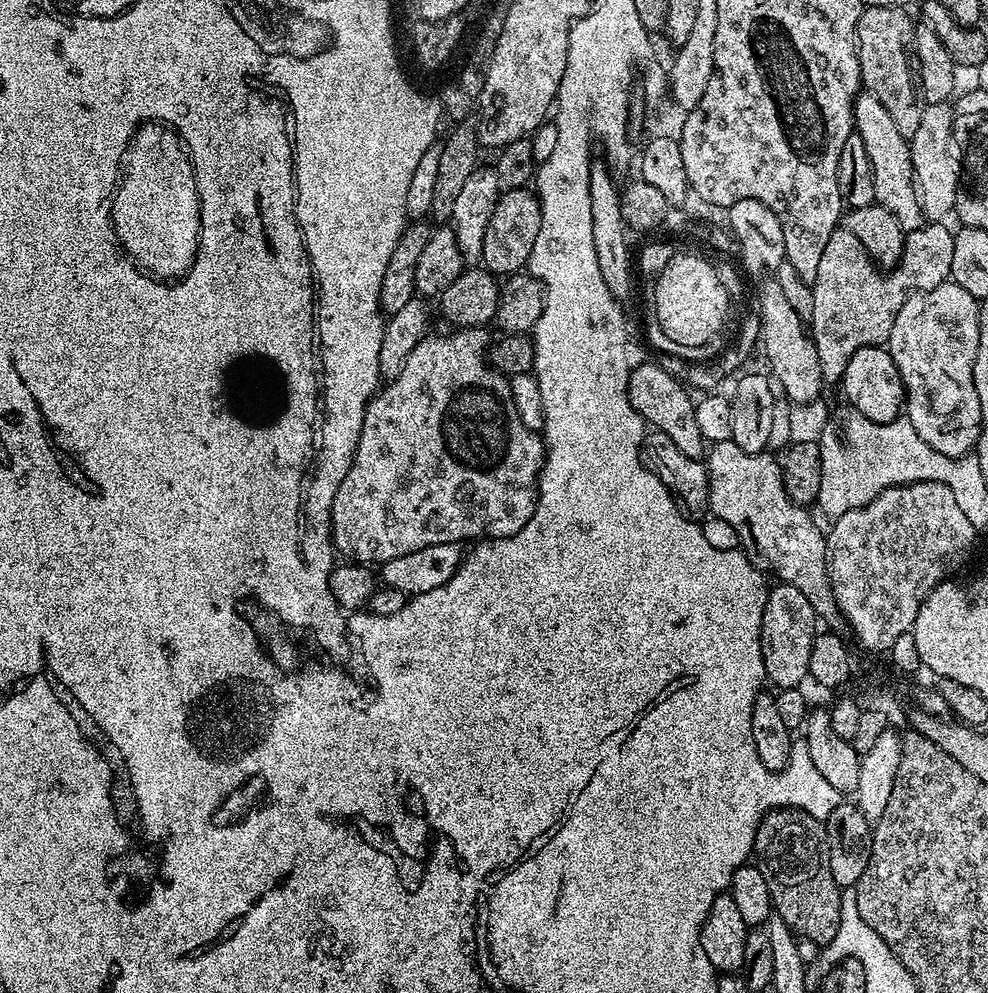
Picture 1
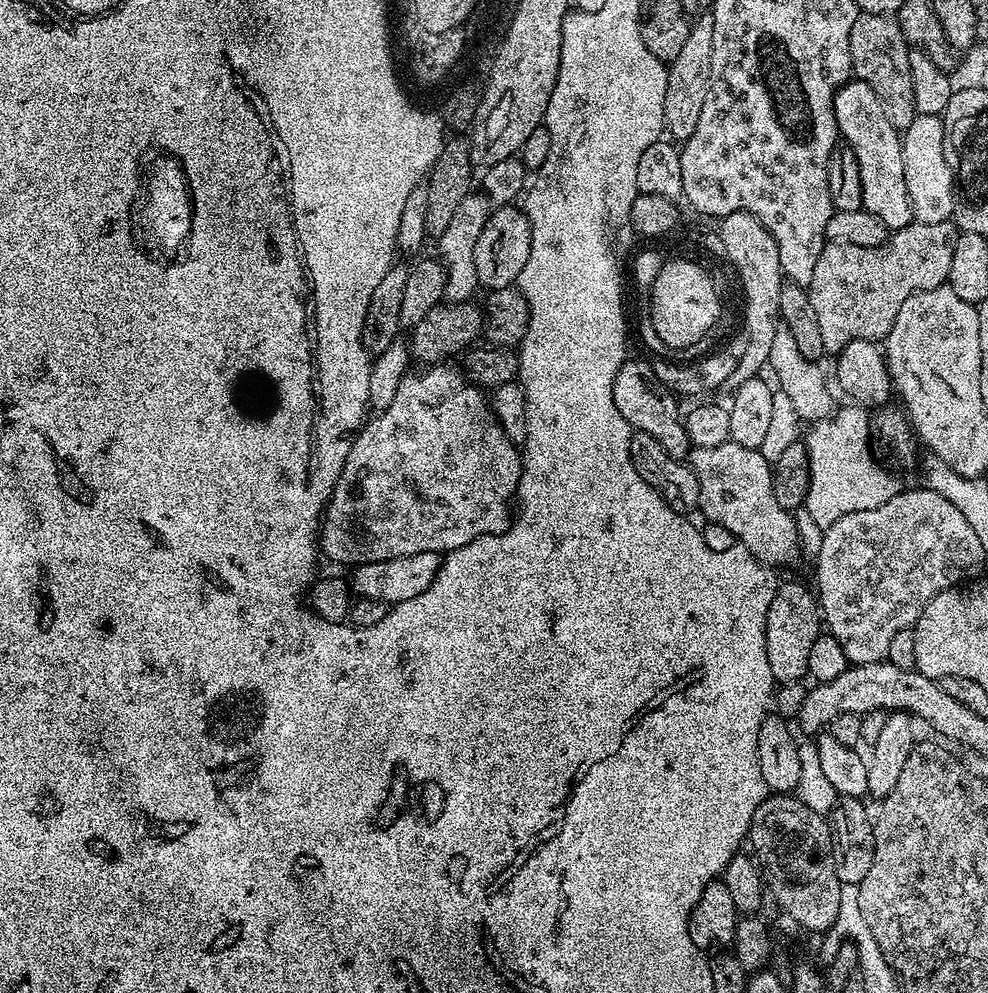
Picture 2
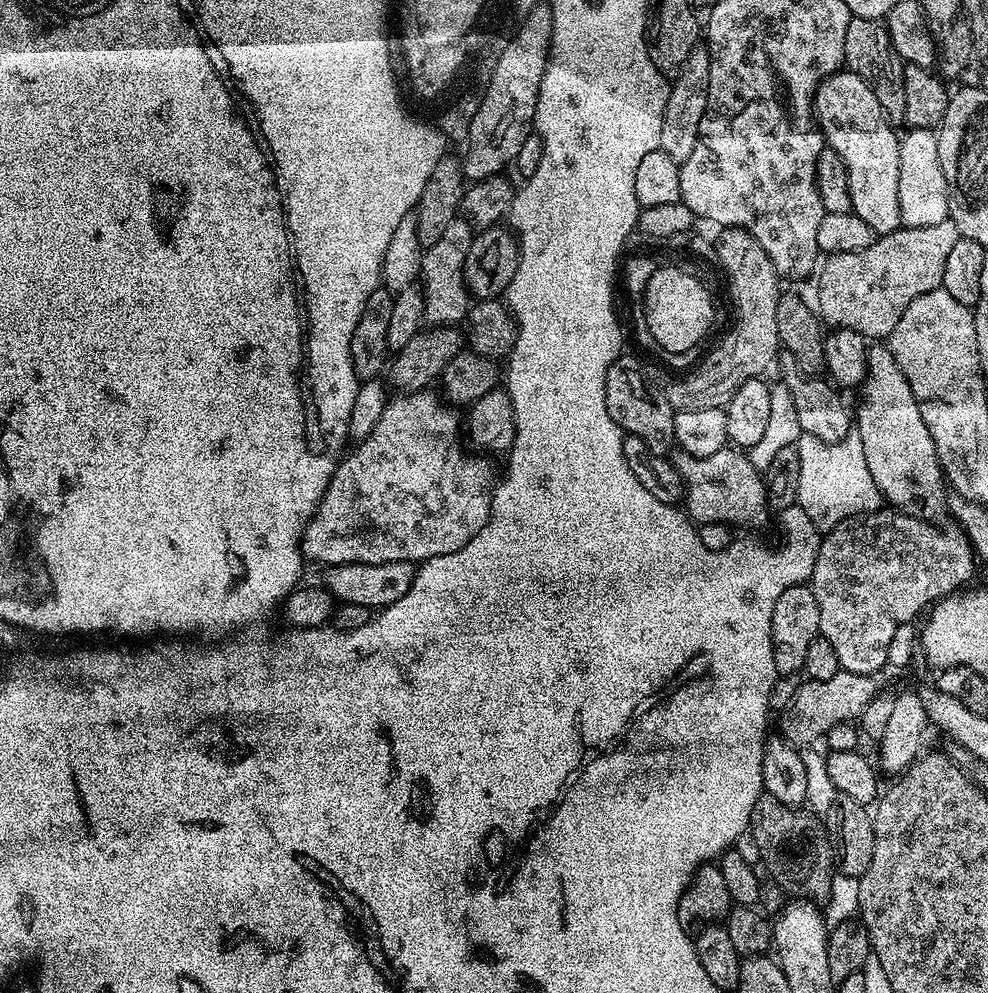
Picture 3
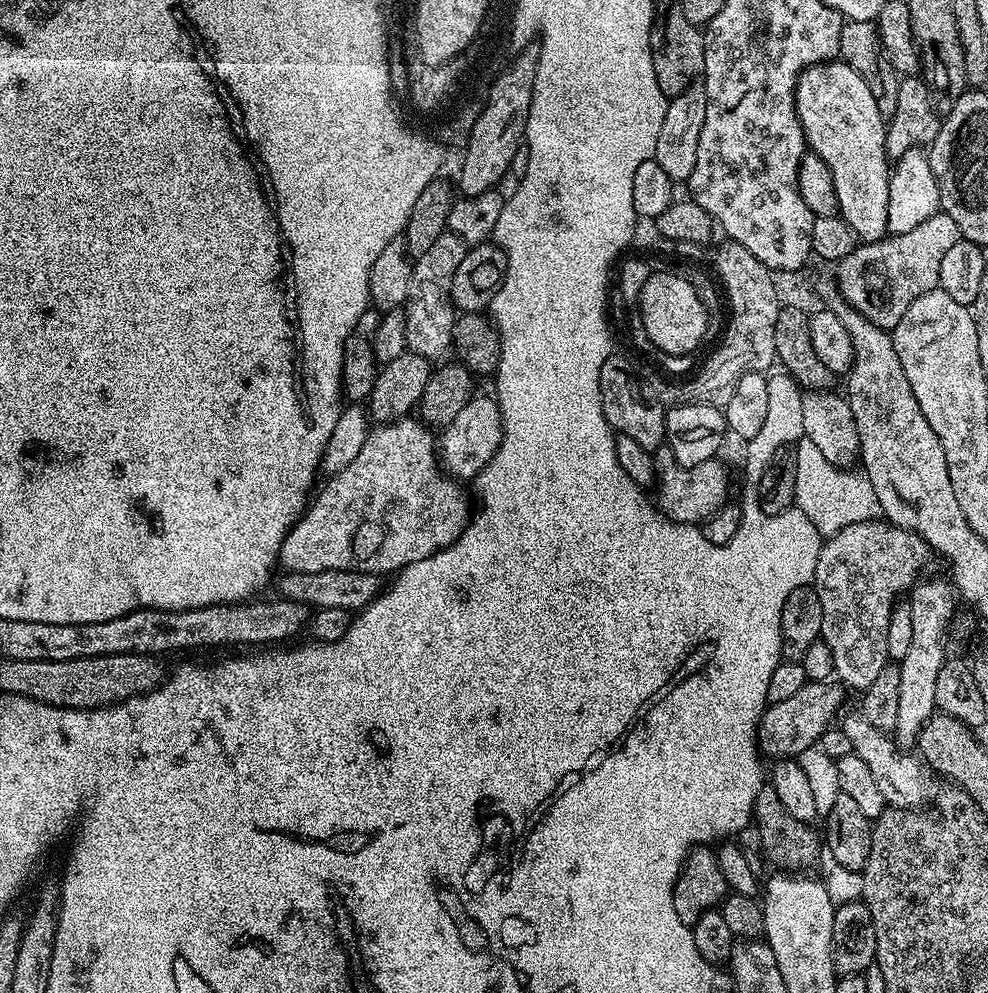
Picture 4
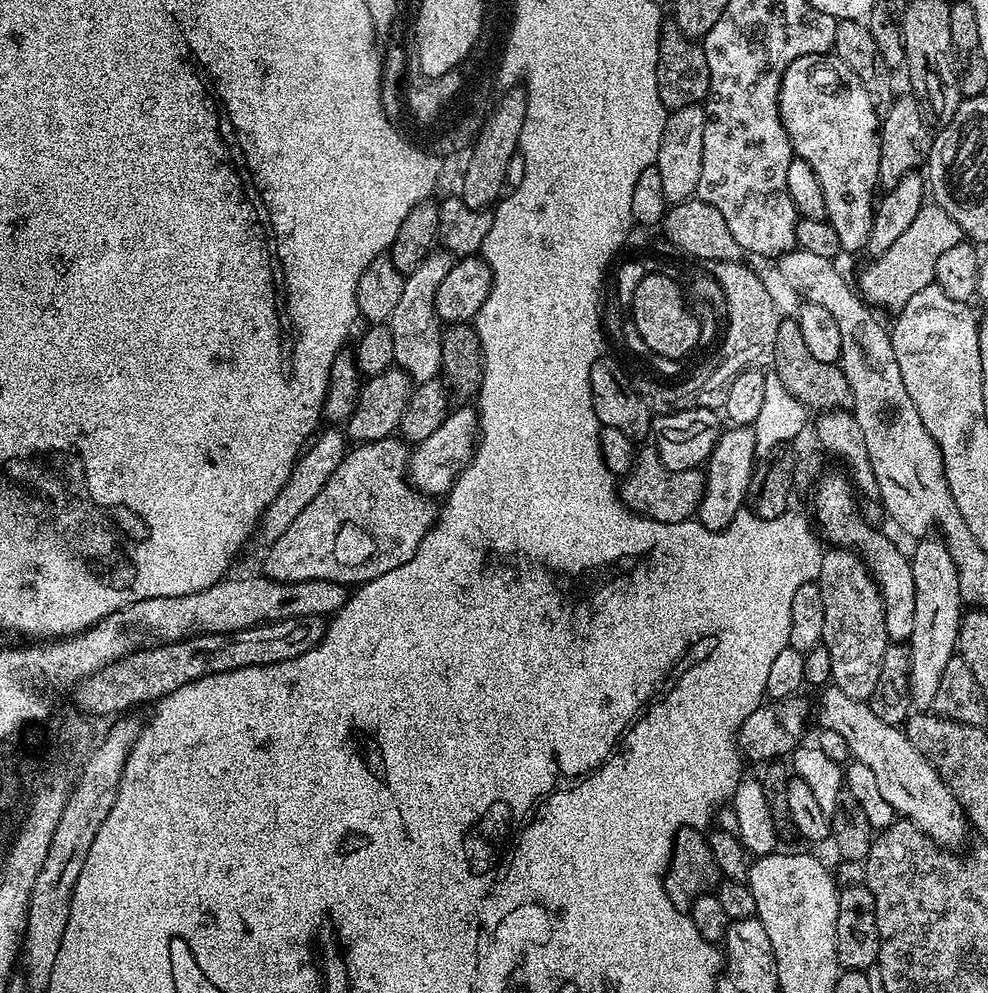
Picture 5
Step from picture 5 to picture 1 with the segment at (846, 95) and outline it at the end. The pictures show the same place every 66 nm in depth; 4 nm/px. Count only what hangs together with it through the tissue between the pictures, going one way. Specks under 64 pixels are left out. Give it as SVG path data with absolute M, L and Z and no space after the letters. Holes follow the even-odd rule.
M867 90L861 91L856 98L854 132L862 138L870 154L876 203L890 210L894 218L898 218L905 233L925 227L926 217L920 208L920 193L916 191L916 179L912 174L912 149L909 137L900 133L898 126L894 126L894 118L890 118L886 106L882 106L876 95Z

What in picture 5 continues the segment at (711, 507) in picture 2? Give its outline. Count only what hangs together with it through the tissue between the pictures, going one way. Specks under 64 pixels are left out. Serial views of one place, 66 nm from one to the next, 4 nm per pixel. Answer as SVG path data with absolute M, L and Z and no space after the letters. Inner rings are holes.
M644 446L648 448L639 449L638 455L635 457L632 471L628 473L627 476L623 477L622 483L618 488L618 495L621 500L623 500L624 504L627 508L631 508L633 512L638 516L644 516L648 520L657 520L658 522L666 522L667 524L677 524L678 522L682 522L683 520L692 520L693 517L697 515L700 499L702 498L702 494L704 493L704 474L703 471L697 470L695 468L691 468L690 470L686 470L685 472L668 472L666 470L666 466L662 466L662 458L658 458L658 454L656 453L655 447L652 446Z

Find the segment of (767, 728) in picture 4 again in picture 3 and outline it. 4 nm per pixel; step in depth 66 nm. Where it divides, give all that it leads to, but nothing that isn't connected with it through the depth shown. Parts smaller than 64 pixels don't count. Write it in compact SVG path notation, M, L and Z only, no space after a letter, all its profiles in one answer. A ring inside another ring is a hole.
M841 670L834 678L825 680L805 679L801 683L798 694L788 703L788 707L779 713L779 735L796 748L803 750L817 742L823 741L830 726L838 726L855 721L862 710L881 691L879 675L863 676Z

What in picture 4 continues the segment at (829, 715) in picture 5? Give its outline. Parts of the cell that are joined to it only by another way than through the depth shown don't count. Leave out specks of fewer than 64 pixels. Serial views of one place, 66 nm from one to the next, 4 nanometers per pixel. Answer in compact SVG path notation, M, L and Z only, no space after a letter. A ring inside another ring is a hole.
M853 712L842 720L843 718L840 727L846 734L846 738L850 739L853 753L862 758L862 762L869 767L873 781L878 786L878 791L882 793L885 805L893 808L923 809L923 804L928 800L931 778L933 779L923 761L913 753L899 749L891 735L870 725L870 722L867 722L859 712Z

